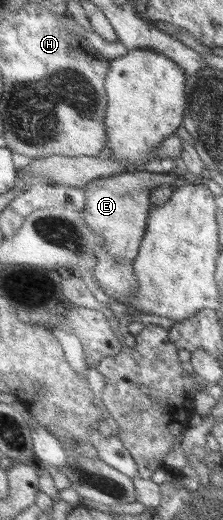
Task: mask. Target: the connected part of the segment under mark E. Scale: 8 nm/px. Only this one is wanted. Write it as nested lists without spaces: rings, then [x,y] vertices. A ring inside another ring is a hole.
[[[145,170],[133,173],[121,172],[108,178],[89,182],[84,191],[85,205],[81,210],[85,222],[95,234],[106,239],[104,248],[98,250],[97,265],[93,267],[93,278],[99,288],[108,296],[109,301],[129,302],[137,288],[133,273],[133,260],[137,256],[141,241],[147,230],[147,219],[152,208],[150,193],[159,186],[176,185],[176,174],[154,174]]]

